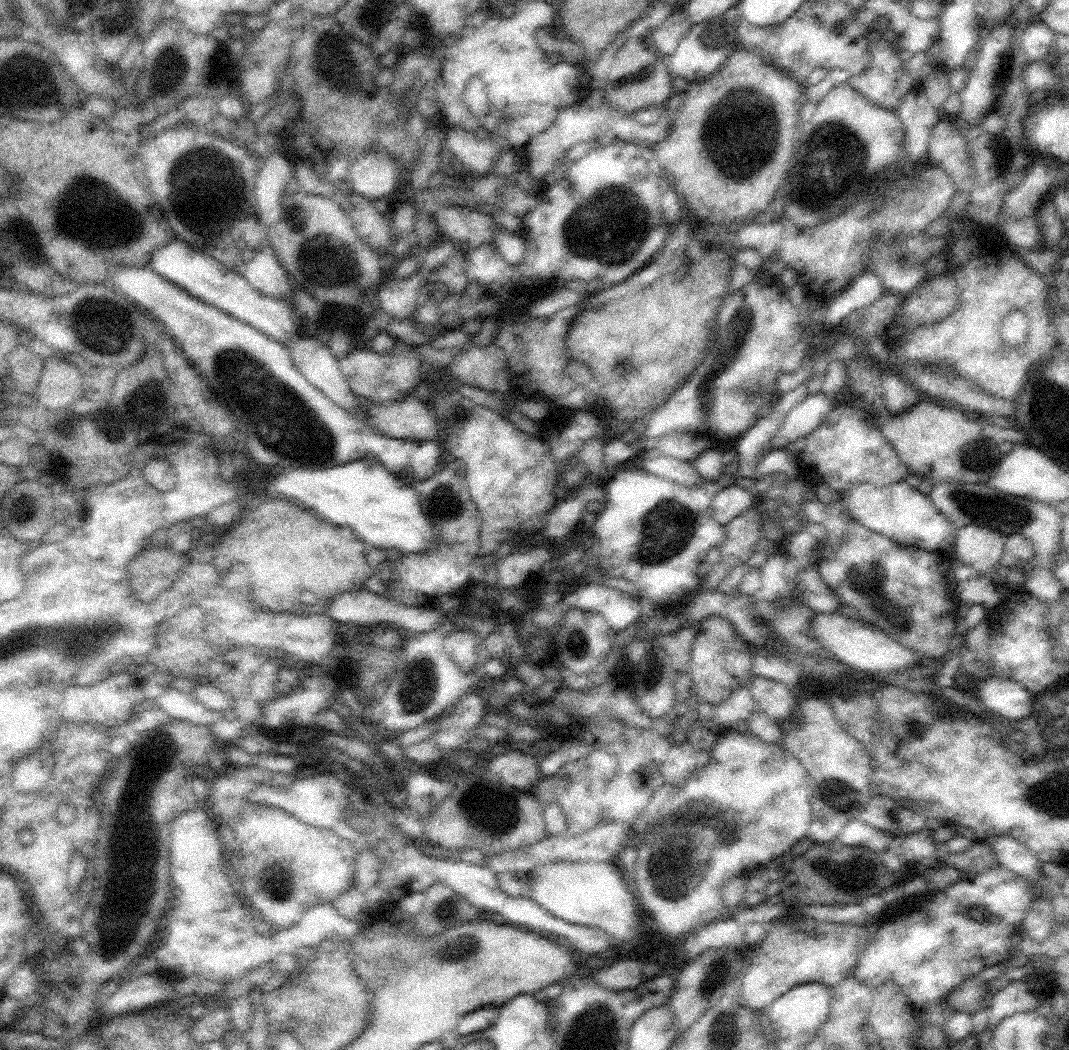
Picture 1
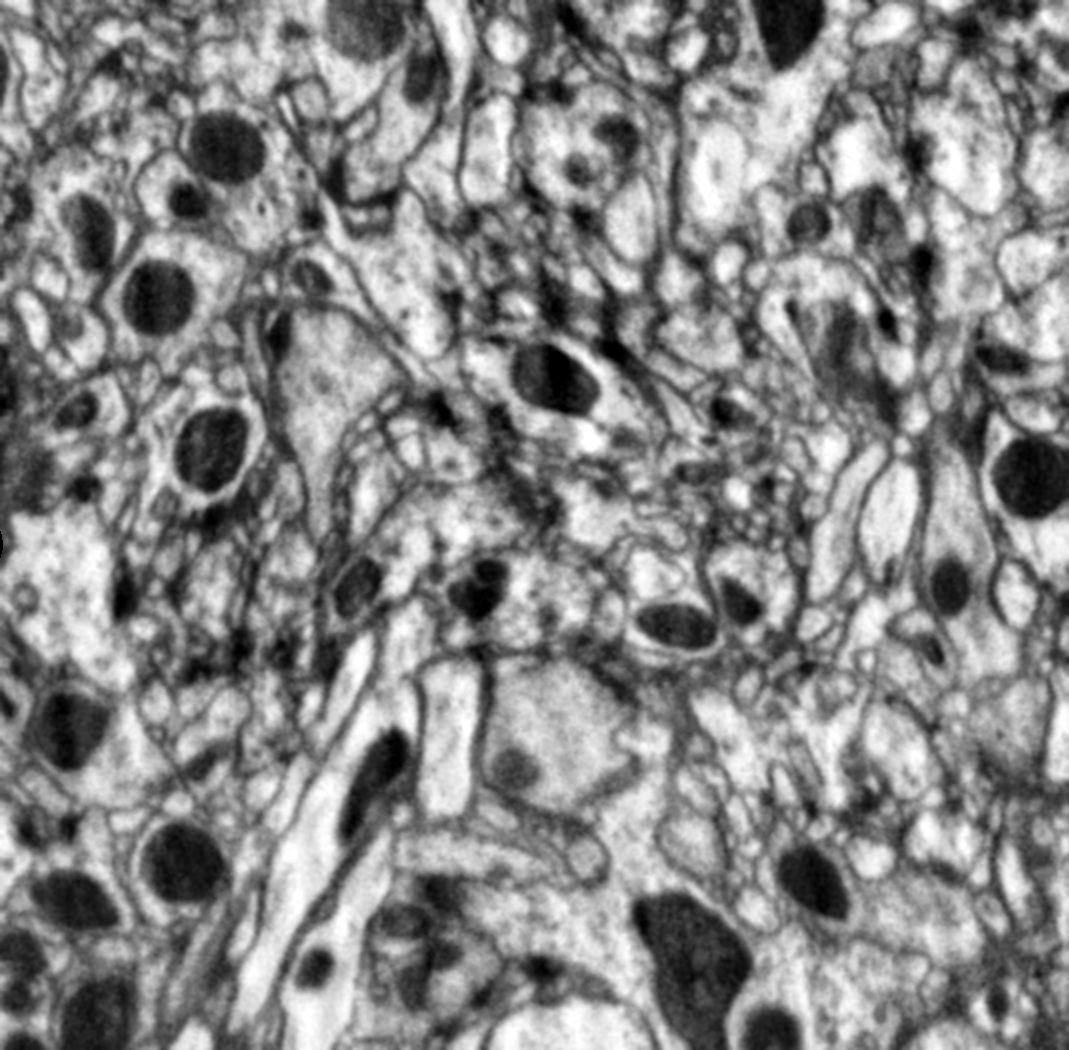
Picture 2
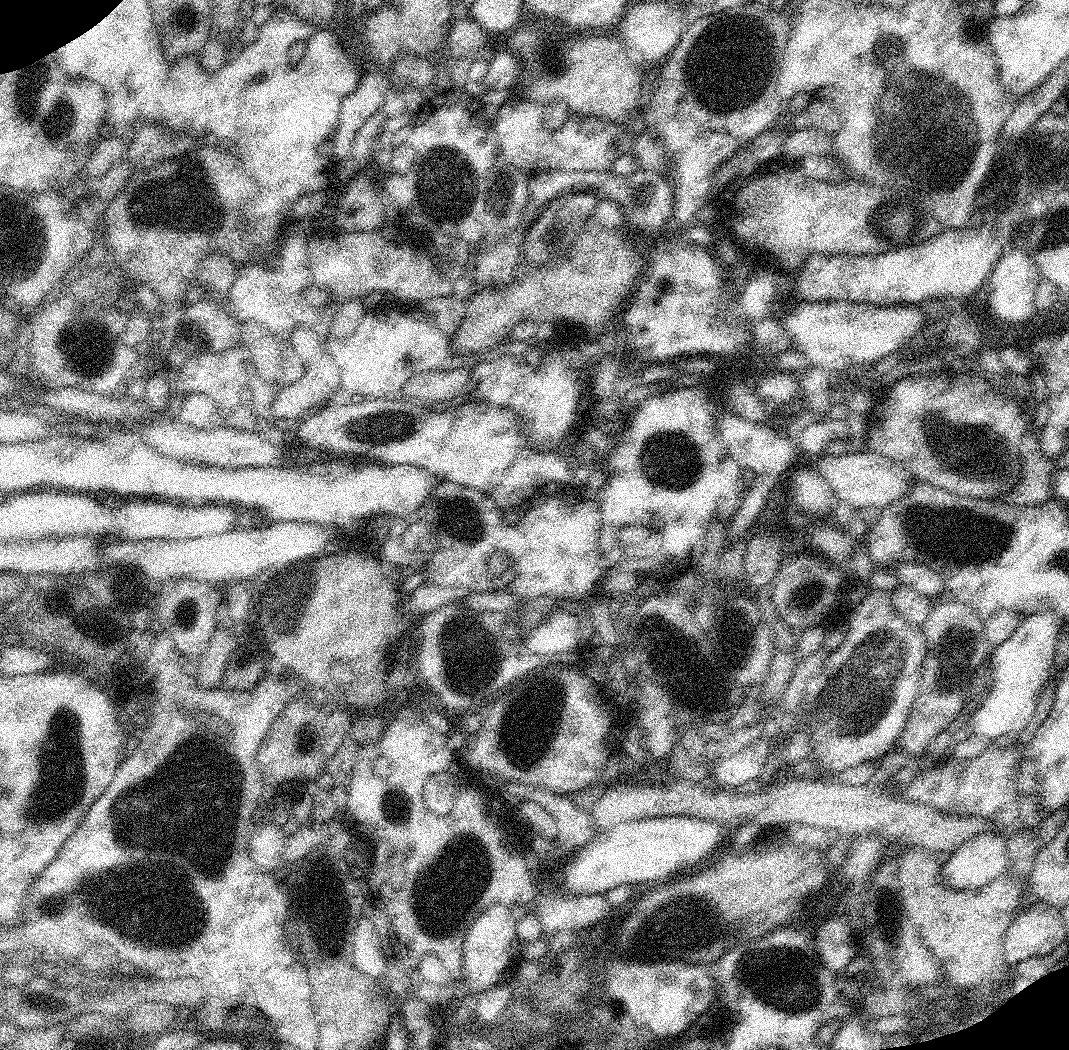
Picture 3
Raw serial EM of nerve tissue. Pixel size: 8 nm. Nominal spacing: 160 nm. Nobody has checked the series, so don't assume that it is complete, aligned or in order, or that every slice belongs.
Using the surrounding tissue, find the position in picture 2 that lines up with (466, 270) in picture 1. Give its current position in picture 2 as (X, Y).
(237, 590)

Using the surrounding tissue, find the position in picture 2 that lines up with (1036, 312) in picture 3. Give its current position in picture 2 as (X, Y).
(524, 16)

